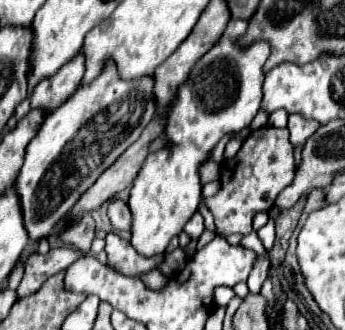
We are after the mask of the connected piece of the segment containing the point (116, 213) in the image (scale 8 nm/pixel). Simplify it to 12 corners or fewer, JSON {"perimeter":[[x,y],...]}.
{"perimeter":[[110,199],[108,217],[116,229],[130,229],[130,209]]}

